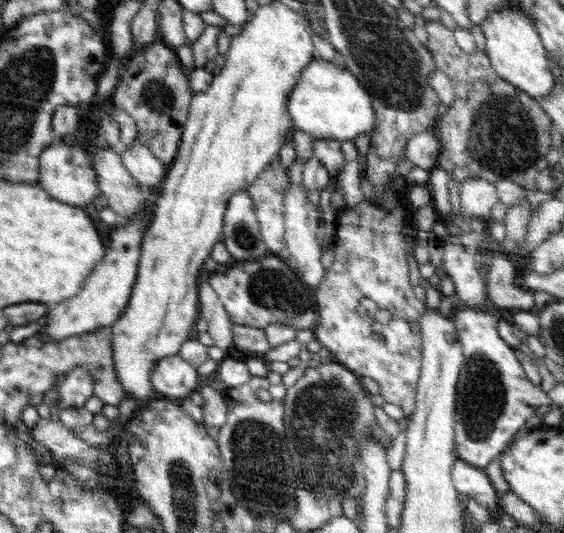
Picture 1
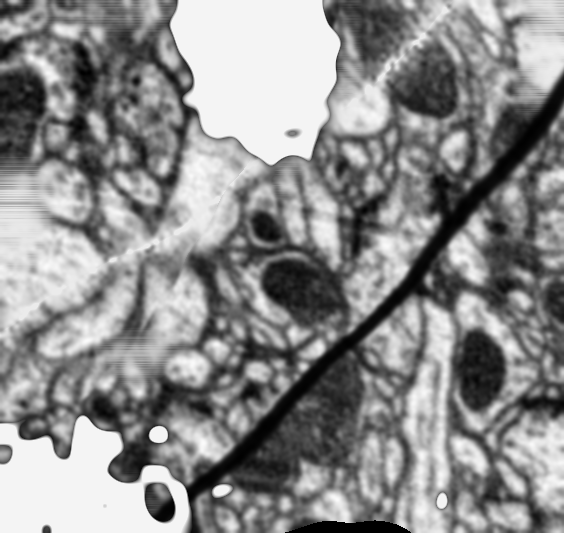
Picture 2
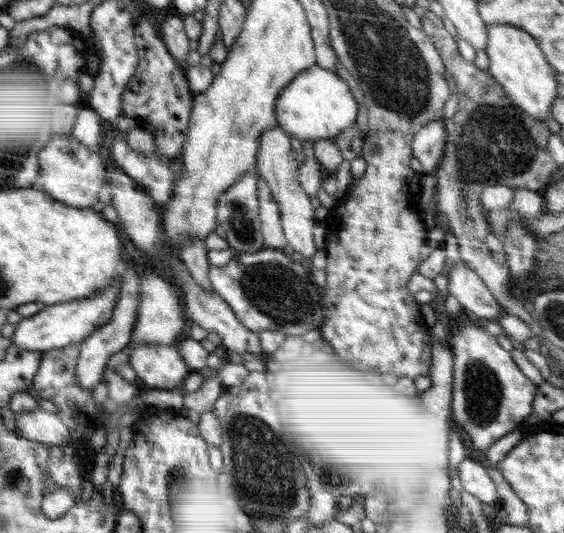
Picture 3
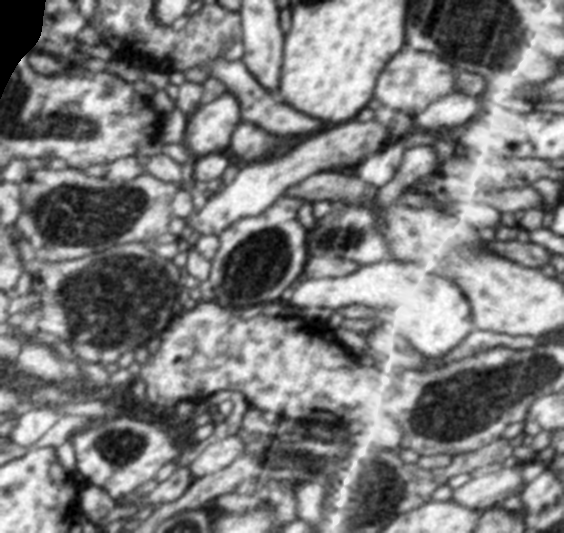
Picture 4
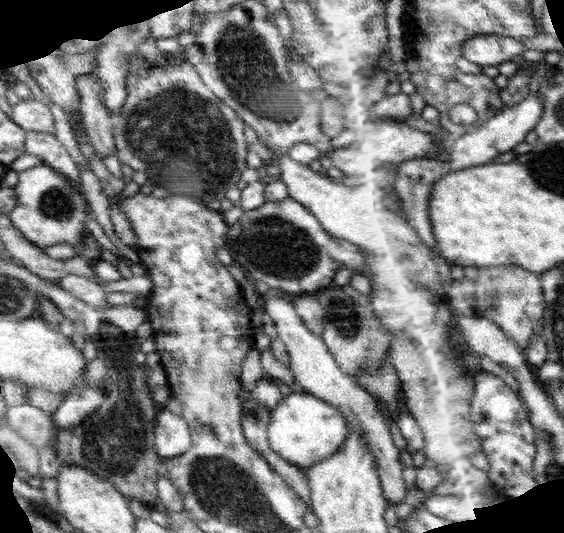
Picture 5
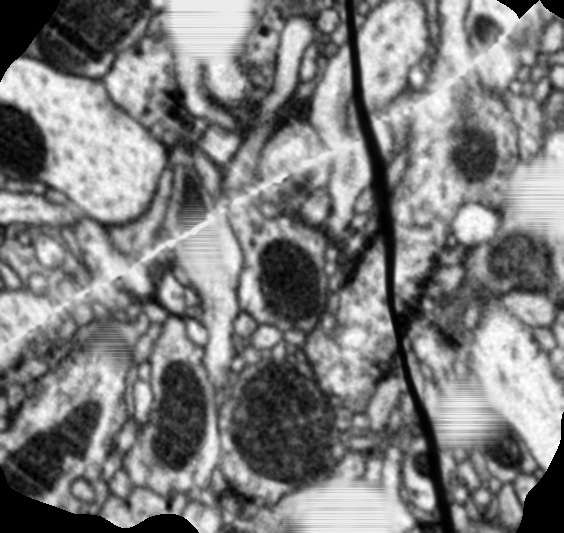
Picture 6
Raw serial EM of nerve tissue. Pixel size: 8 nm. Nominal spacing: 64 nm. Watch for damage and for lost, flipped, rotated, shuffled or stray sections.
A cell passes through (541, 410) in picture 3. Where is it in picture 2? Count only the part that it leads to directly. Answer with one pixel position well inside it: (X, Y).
(555, 372)

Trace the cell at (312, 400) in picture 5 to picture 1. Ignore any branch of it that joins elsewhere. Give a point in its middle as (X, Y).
(329, 103)

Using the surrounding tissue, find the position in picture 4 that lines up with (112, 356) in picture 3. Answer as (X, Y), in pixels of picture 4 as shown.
(223, 88)

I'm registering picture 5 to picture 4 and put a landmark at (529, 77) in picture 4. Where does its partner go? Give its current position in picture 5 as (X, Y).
(553, 405)

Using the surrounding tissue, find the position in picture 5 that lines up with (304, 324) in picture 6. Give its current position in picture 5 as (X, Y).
(233, 232)

